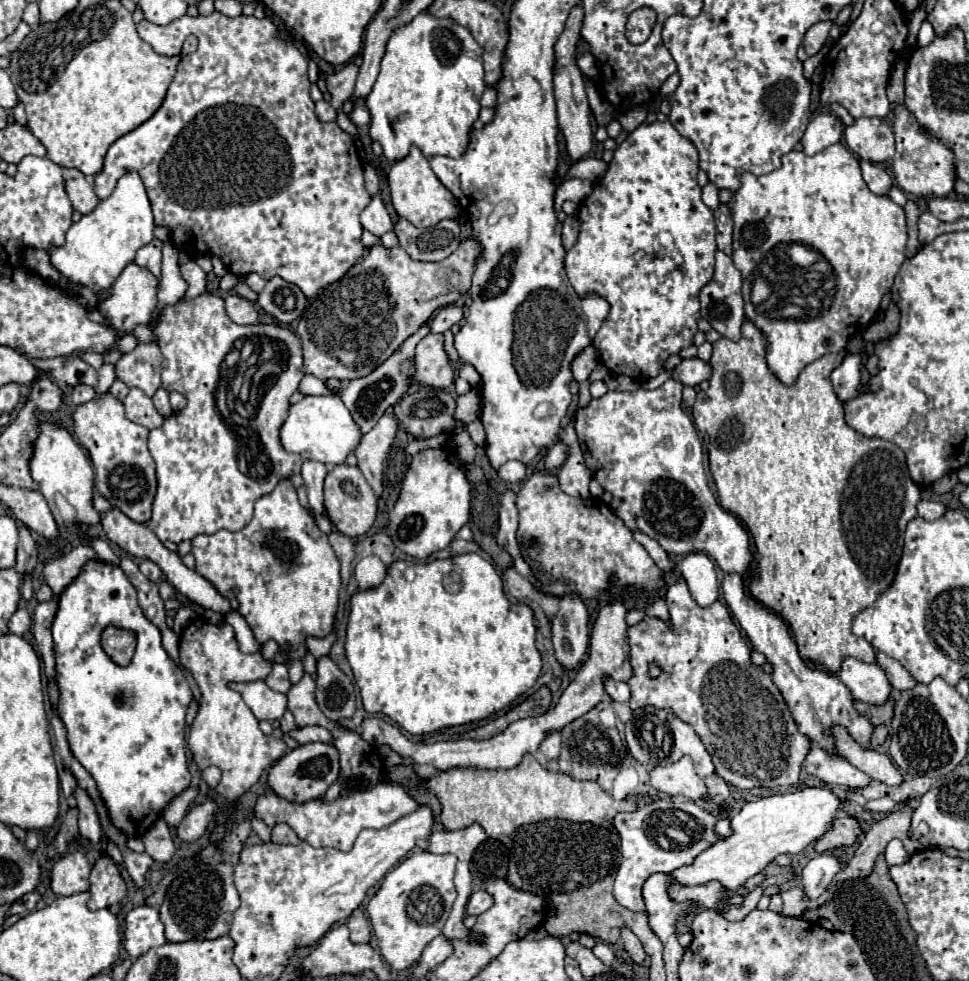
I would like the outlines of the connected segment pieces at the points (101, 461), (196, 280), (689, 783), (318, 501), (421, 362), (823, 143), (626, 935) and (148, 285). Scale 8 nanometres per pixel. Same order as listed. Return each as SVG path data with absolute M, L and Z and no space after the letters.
M110 393L96 395L90 403L76 407L74 433L82 447L88 449L94 465L94 487L114 507L128 515L136 523L148 523L152 515L152 499L156 495L156 465L148 451L146 427L132 423L124 415L124 405L114 401Z
M194 259L186 261L180 265L180 273L184 277L184 281L188 283L188 291L186 291L186 299L198 297L206 291L206 283L208 283L208 275L196 265Z
M682 757L680 761L666 767L656 765L650 771L650 783L658 791L664 791L668 795L682 795L694 801L706 795L704 779L698 777L698 773L694 771L694 763L688 757Z
M304 461L302 479L304 479L304 487L306 487L306 493L308 493L308 501L310 501L312 513L322 513L324 511L322 485L324 485L326 473L328 473L328 467L324 463Z
M426 335L416 347L416 373L414 383L430 385L436 389L446 389L454 381L448 355L442 347L442 335Z
M818 113L804 137L802 137L802 145L804 145L804 153L806 155L814 155L822 149L826 149L828 145L834 145L842 139L842 133L844 133L844 123L840 117L836 117L834 113Z
M628 927L622 929L622 943L624 943L624 949L628 951L628 955L632 957L632 961L634 961L636 965L646 965L646 963L648 963L640 939L638 939Z
M130 263L120 273L116 283L112 285L112 295L100 305L100 309L110 319L110 325L114 329L128 335L128 331L132 331L136 325L152 321L152 317L156 313L156 307L158 307L158 291L160 291L158 277L150 269L146 269L138 263Z

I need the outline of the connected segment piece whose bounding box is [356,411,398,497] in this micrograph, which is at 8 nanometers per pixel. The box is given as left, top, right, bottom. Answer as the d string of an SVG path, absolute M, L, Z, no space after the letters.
M388 411L378 419L376 427L372 427L372 431L368 431L362 437L356 449L358 467L378 497L383 492L384 463L388 458L388 449L396 437L396 431L398 431L396 417Z

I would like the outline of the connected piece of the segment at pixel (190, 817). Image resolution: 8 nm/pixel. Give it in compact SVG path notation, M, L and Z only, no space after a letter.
M212 801L196 805L194 809L188 811L188 815L176 827L176 837L180 841L186 841L186 843L200 839L204 835L204 831L206 831L206 825L212 819L212 815L214 815L214 803Z

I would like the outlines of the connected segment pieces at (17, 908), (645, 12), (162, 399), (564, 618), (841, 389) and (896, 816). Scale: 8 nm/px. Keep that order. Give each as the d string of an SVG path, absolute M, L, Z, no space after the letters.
M32 891L32 893L24 895L22 899L18 899L16 903L12 903L10 913L12 913L12 915L14 915L14 913L22 913L22 915L24 915L24 913L30 913L40 899L42 899L42 895L40 895L38 891Z
M648 7L636 9L634 13L630 13L626 23L626 39L648 39L654 23L656 23L656 13L652 9Z
M158 389L158 391L154 393L152 401L154 401L154 407L156 407L156 411L158 411L162 417L168 417L168 415L172 413L170 399L168 399L168 391L164 391L164 389Z
M576 597L560 599L560 609L552 621L552 643L564 671L574 671L588 651L588 613Z
M846 355L842 365L832 373L832 385L842 403L858 397L862 385L862 361L858 355Z
M900 803L898 807L900 809L888 813L884 819L876 821L864 833L864 839L860 841L860 845L854 853L854 859L836 875L836 881L866 877L872 871L876 857L880 853L884 853L888 841L894 837L902 839L902 843L910 855L924 849L924 847L920 847L920 843L916 843L916 839L910 839L910 835L908 835L908 827L910 827L910 819L912 819L912 807L908 803Z

